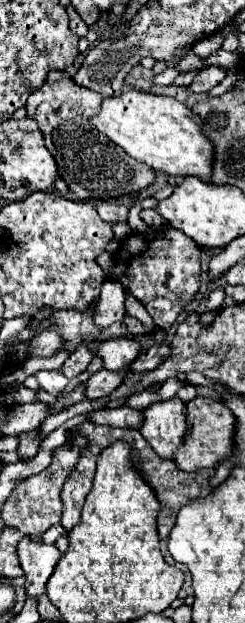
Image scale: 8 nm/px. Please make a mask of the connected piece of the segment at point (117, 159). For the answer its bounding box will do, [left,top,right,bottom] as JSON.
[26,72,156,204]

